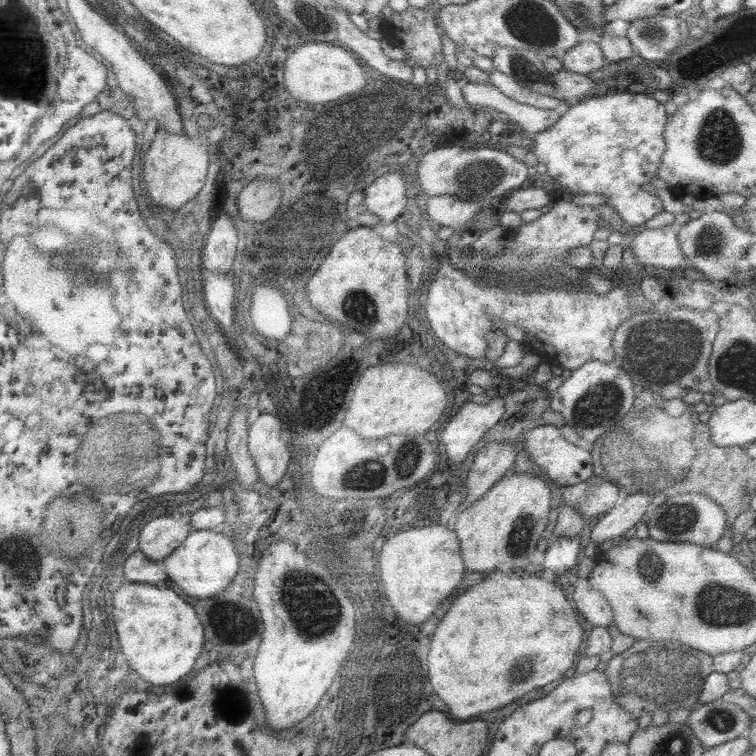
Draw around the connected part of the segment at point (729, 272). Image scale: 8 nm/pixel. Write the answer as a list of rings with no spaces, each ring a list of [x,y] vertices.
[[[713,210],[701,212],[698,218],[689,219],[678,226],[676,237],[678,247],[690,268],[708,280],[732,280],[735,277],[735,267],[743,263],[746,248],[754,239],[750,232],[737,228],[728,213]]]

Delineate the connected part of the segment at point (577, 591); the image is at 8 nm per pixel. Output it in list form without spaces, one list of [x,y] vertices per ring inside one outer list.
[[[578,578],[569,589],[572,595],[572,606],[577,608],[581,618],[592,627],[607,627],[612,623],[612,612],[603,595],[593,590],[588,581]]]

